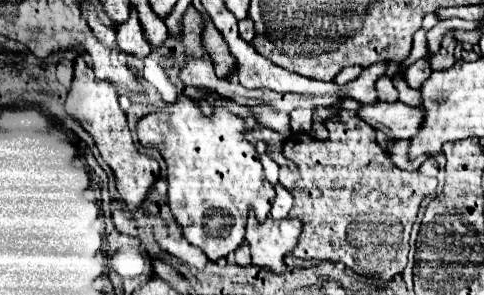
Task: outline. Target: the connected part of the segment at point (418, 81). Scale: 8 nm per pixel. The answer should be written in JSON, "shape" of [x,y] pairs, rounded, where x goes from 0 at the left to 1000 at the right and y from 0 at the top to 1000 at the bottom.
{"shape":[[[870,197],[870,203],[862,203],[857,217],[849,217],[837,244],[833,244],[833,264],[837,264],[837,278],[849,292],[849,298],[866,298],[886,258],[890,258],[890,231],[886,231],[886,210],[882,210],[886,197]]]}

